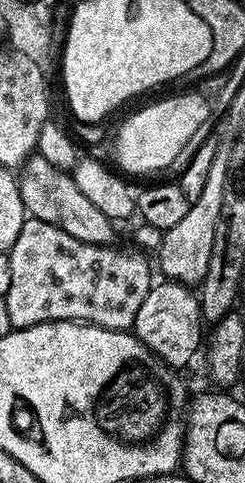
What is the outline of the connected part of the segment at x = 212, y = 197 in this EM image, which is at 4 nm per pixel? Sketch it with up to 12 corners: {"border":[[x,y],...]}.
{"border":[[229,151],[174,228],[163,231],[160,270],[185,288],[210,268]]}

